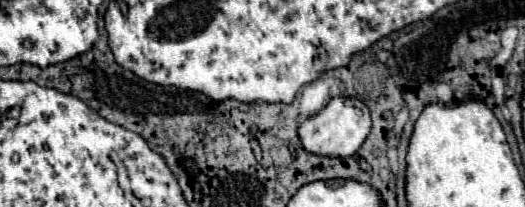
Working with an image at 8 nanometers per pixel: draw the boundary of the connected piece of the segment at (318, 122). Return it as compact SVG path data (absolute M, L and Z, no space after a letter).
M335 97L329 101L329 105L317 113L315 117L303 121L299 127L299 139L303 147L309 153L315 155L325 155L325 157L349 157L353 155L367 135L371 133L371 115L369 109L363 101L353 99L353 97Z

